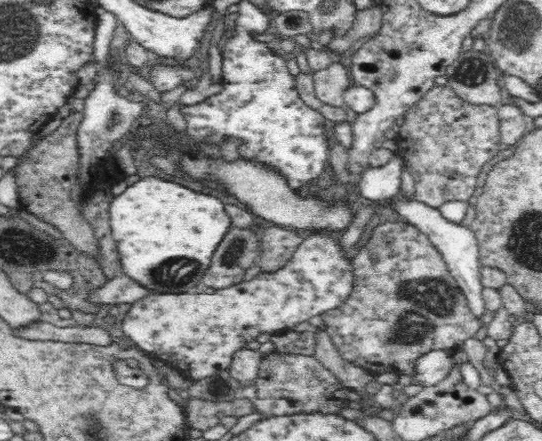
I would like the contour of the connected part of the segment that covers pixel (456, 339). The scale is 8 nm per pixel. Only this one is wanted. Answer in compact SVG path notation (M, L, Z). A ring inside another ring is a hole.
M382 220L372 229L367 244L352 258L355 285L351 295L341 303L341 307L325 311L320 316L327 324L326 332L334 345L333 339L353 339L349 341L345 358L353 359L353 351L359 351L363 357L359 361L377 361L383 359L383 351L397 351L399 371L401 367L416 363L429 351L453 351L461 347L465 340L476 337L485 322L471 311L465 294L457 287L457 281L441 257L428 235L408 222ZM419 307L425 307L423 313L427 321L431 321L427 335L413 333L415 325L411 325L411 321L415 323L421 313ZM413 337L421 339L413 343L409 341Z

